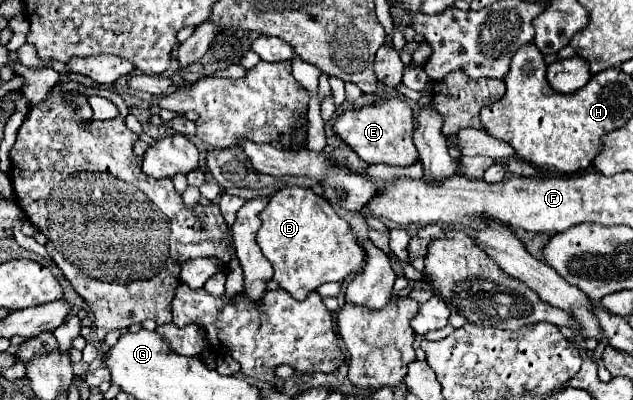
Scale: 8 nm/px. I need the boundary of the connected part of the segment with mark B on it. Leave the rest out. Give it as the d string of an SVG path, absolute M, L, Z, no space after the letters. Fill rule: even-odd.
M284 187L270 197L270 203L260 211L262 227L257 243L274 267L274 281L304 301L312 291L328 281L344 281L350 273L358 273L364 265L364 249L358 245L350 225L338 217L322 195L304 187Z

